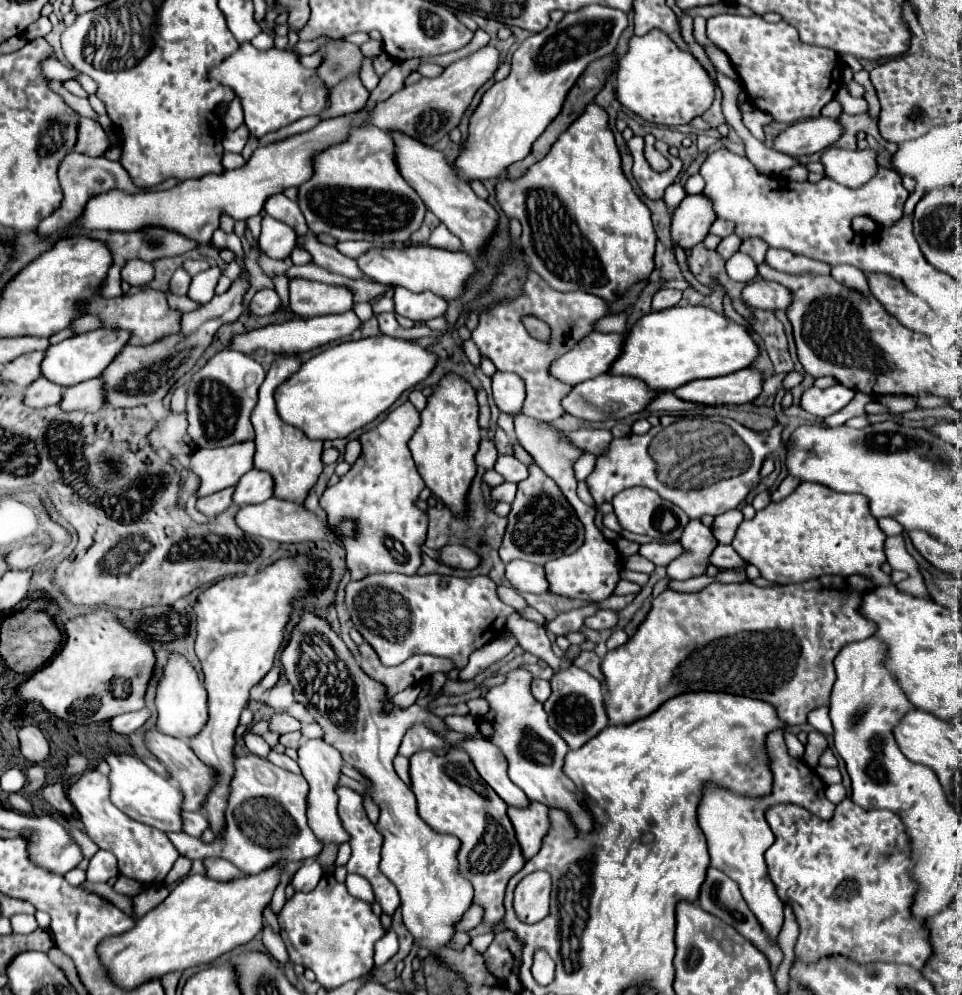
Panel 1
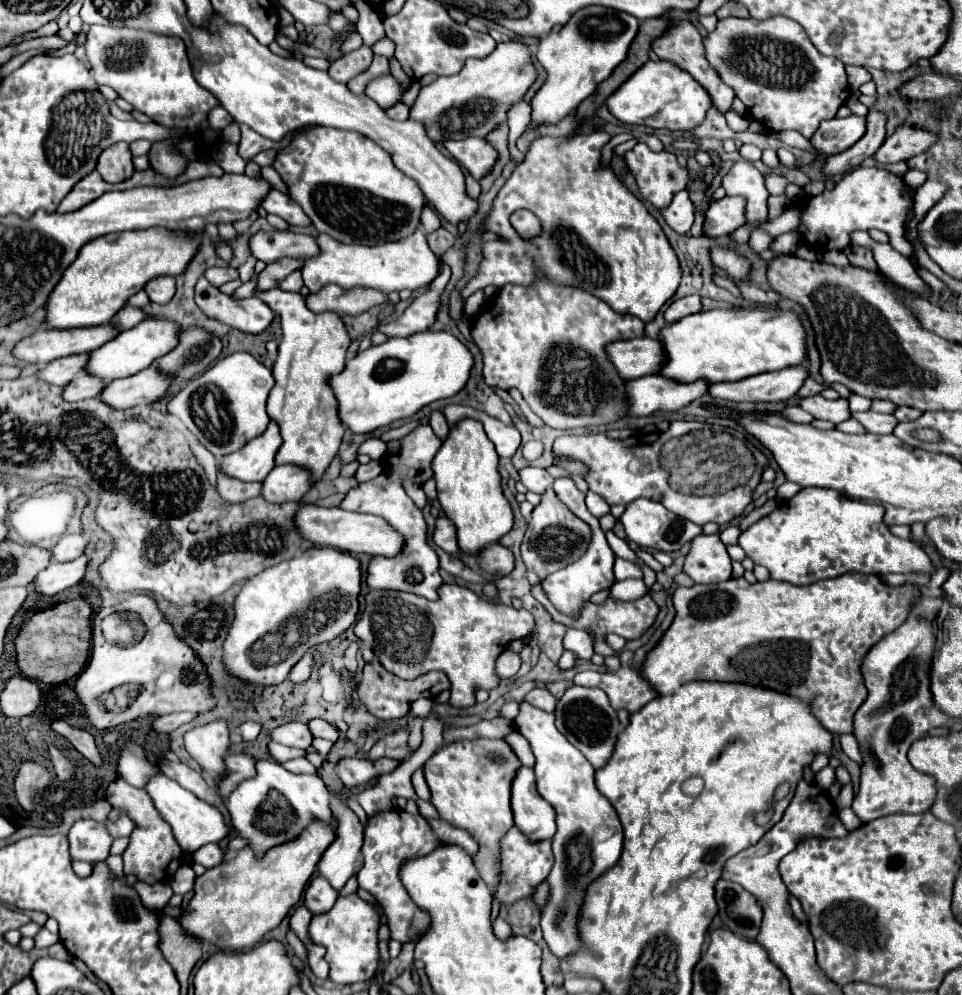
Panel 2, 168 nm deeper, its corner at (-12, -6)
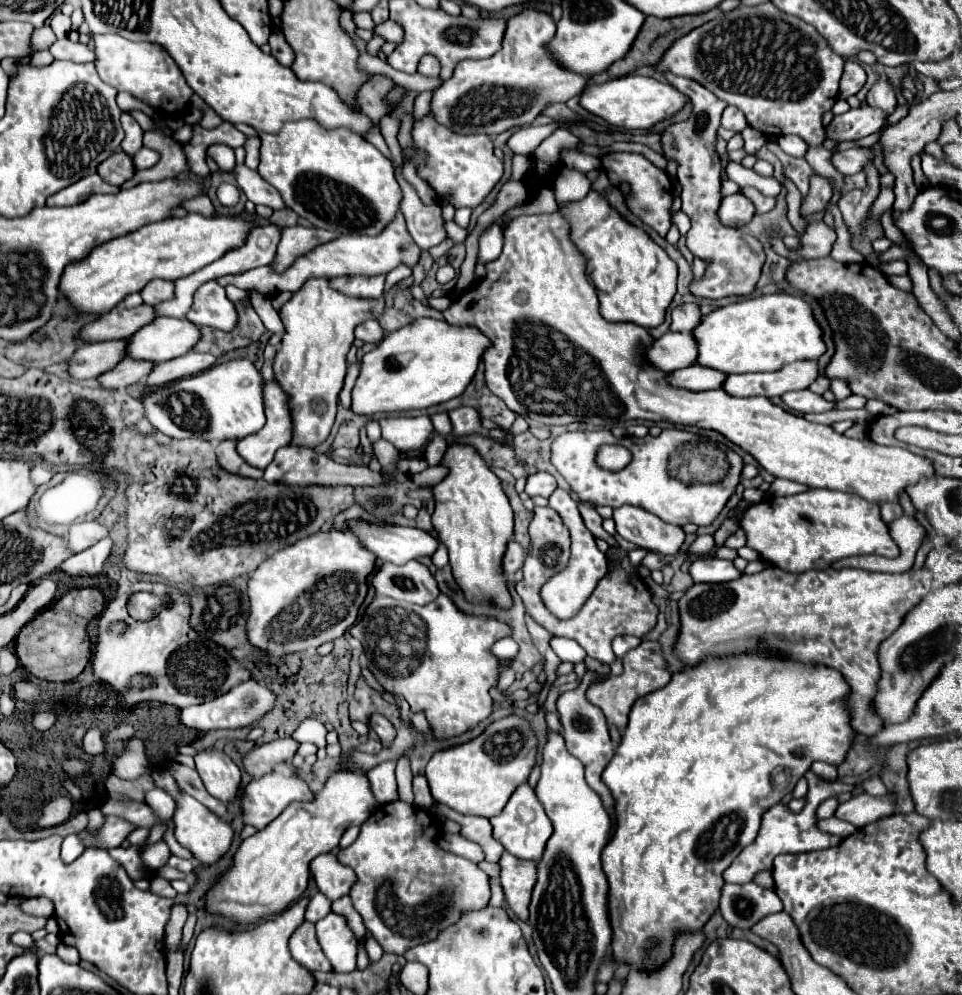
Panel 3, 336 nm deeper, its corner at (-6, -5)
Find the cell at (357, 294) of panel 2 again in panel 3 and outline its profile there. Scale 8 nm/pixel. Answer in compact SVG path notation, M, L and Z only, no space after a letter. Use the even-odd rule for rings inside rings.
M356 275L356 277L338 277L338 279L332 279L330 285L334 289L346 293L346 295L376 299L376 297L382 297L384 279L386 279L386 275L374 275L374 277Z

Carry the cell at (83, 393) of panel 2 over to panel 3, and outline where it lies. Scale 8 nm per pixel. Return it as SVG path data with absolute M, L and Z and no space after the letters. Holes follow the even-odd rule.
M124 359L122 363L118 363L118 367L106 371L106 375L98 377L98 381L102 383L104 389L124 389L124 387L144 381L150 375L150 371L154 369L154 365L156 363L142 361L142 359Z

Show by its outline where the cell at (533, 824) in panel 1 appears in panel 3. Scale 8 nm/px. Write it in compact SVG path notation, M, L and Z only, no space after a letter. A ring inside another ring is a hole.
M504 853L500 859L500 867L500 885L504 889L504 901L508 909L520 921L528 921L528 905L538 879L536 865L526 863L522 859L514 859L514 855Z

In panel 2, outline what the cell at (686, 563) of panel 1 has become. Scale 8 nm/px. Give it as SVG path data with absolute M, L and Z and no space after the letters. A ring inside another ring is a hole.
M696 536L684 560L684 572L696 584L720 584L728 580L732 562L720 536Z

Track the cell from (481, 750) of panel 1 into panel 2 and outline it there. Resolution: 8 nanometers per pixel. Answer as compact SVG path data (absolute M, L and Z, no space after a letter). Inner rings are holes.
M520 766L512 778L512 810L516 826L532 840L546 840L556 834L554 810L536 792L534 772Z

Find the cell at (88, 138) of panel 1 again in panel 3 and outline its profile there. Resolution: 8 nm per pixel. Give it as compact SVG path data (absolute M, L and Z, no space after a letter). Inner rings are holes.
M114 153L106 163L100 163L98 175L110 185L122 185L134 177L134 163L126 153Z

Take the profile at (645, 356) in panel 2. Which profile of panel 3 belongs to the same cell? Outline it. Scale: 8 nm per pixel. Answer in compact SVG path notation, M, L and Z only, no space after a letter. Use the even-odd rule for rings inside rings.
M666 333L648 349L648 361L662 371L678 371L690 367L698 359L698 345L690 333Z

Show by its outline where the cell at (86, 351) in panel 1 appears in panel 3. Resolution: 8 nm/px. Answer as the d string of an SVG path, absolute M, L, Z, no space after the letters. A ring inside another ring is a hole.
M158 317L154 323L142 327L138 335L130 337L128 357L156 363L170 361L192 351L200 339L200 329L188 319Z

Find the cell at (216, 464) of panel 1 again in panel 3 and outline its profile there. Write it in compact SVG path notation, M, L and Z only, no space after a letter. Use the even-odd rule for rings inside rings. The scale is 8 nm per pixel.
M264 381L262 387L266 425L262 431L246 435L238 441L238 453L254 467L266 469L274 453L292 441L292 417L290 417L290 395L276 383Z

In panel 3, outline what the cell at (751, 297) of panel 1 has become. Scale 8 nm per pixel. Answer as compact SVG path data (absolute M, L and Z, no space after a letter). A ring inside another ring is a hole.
M664 75L670 85L674 85L680 93L690 97L692 115L676 125L668 125L660 133L660 145L664 159L672 159L678 163L676 177L682 185L682 211L690 217L692 229L686 233L688 249L704 257L706 271L702 279L694 279L690 283L690 293L704 299L722 299L730 295L750 295L758 283L760 269L764 265L764 249L758 239L752 235L740 233L738 229L728 229L718 219L718 207L722 201L720 193L720 171L722 163L716 153L716 131L720 127L720 115L726 109L726 103L720 101L714 93L706 91L700 83L692 83L692 79L682 79L676 75Z

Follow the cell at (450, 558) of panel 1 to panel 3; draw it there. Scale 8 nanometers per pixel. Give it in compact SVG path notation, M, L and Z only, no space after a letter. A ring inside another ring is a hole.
M510 541L508 551L504 555L504 571L506 571L506 575L514 575L524 565L524 559L526 559L526 553L524 553L522 545L516 543L516 541Z

